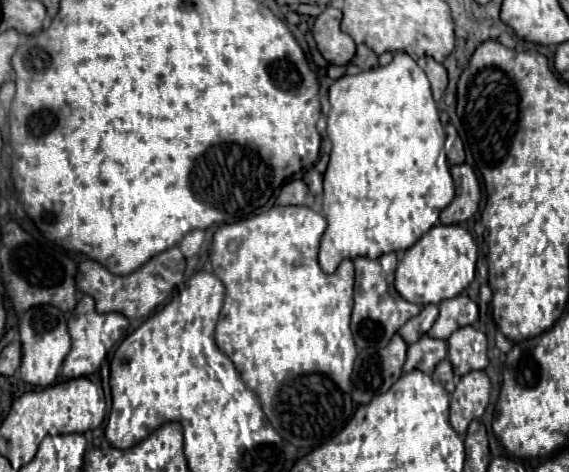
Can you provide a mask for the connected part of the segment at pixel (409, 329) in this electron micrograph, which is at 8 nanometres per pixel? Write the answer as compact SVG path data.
M426 305L422 311L420 311L420 315L416 315L416 317L412 317L410 321L406 321L402 327L400 327L400 335L402 335L402 339L406 339L406 343L410 345L410 343L416 343L430 327L432 327L432 323L436 321L436 317L438 317L438 307L436 305Z

